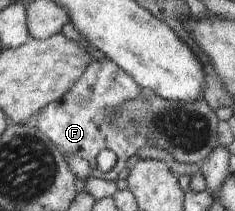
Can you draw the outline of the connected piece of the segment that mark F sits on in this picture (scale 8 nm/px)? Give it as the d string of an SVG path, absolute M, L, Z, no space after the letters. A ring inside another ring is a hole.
M105 57L103 62L91 61L80 79L75 81L75 86L71 87L61 99L49 103L41 111L37 111L36 128L47 135L48 139L55 147L59 148L64 155L75 155L79 159L86 160L91 167L91 176L107 181L118 181L119 173L126 167L128 159L138 155L138 150L144 147L153 147L141 133L133 133L131 129L117 129L115 125L109 123L109 115L115 107L121 109L123 103L141 99L141 97L151 97L155 95L153 91L143 89L135 84L135 81L109 57ZM101 150L113 151L117 157L115 167L103 173L97 169L96 158Z

